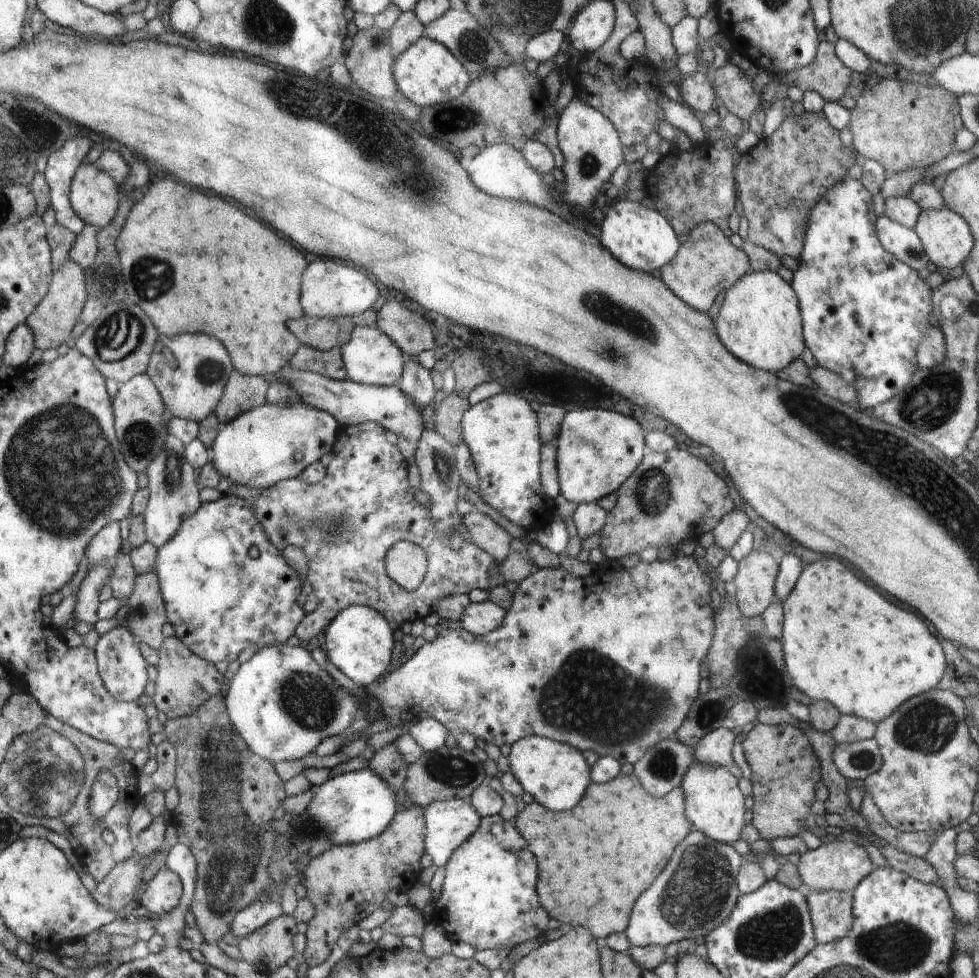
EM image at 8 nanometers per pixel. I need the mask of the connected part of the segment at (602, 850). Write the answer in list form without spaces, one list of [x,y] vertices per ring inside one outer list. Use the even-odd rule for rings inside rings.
[[[634,774],[618,775],[610,782],[591,784],[580,808],[572,808],[572,812],[551,811],[534,801],[517,814],[512,823],[528,836],[527,843],[532,844],[532,852],[536,852],[536,860],[540,860],[540,904],[552,912],[555,924],[584,926],[596,939],[605,940],[608,935],[626,932],[639,896],[664,870],[678,843],[691,834],[693,825],[686,814],[683,788],[674,788],[662,798],[655,797]]]

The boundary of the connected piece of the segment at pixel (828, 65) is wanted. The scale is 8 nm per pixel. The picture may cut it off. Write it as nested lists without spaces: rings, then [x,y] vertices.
[[[826,39],[820,41],[819,54],[810,64],[780,75],[779,87],[796,87],[803,93],[808,90],[818,92],[826,103],[837,102],[844,96],[852,76]]]

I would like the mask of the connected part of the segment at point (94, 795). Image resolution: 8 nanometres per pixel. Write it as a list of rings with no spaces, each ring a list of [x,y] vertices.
[[[107,770],[101,771],[100,778],[89,785],[93,789],[90,794],[91,800],[88,801],[88,807],[92,810],[92,814],[96,814],[98,818],[104,818],[120,800],[119,780],[110,770]]]

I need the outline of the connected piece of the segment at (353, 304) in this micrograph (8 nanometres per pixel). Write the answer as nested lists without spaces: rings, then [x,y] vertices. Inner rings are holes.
[[[316,260],[312,268],[308,268],[308,276],[304,276],[304,314],[308,318],[324,319],[354,317],[370,310],[378,300],[378,286],[364,274],[354,270],[352,266],[342,266],[334,260]]]

